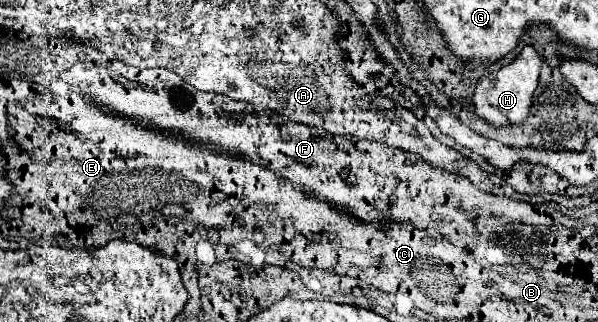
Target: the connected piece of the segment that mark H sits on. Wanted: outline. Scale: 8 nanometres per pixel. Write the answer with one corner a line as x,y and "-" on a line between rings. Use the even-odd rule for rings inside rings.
524,45
520,55
512,63
508,63
506,67
496,71
494,75
480,77
476,83
474,99
472,99
474,107
476,107
476,115
486,119
492,125
522,123
528,117
528,109
532,105
532,93
538,83
540,65
542,65
540,53
532,45

